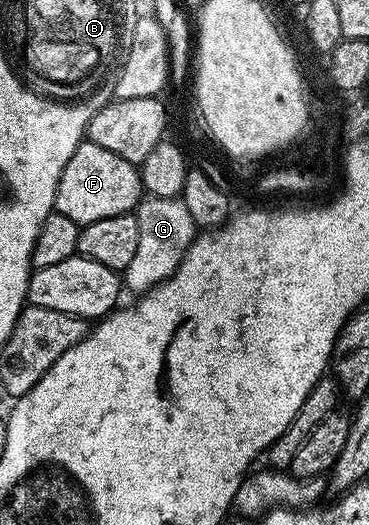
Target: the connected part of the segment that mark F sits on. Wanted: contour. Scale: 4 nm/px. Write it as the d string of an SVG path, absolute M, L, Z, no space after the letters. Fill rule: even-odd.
M86 139L75 151L75 155L67 159L59 175L53 207L56 212L67 215L67 219L82 226L95 223L95 219L111 219L111 215L134 212L142 197L138 166L115 155L115 151L107 151L107 147L99 147Z

